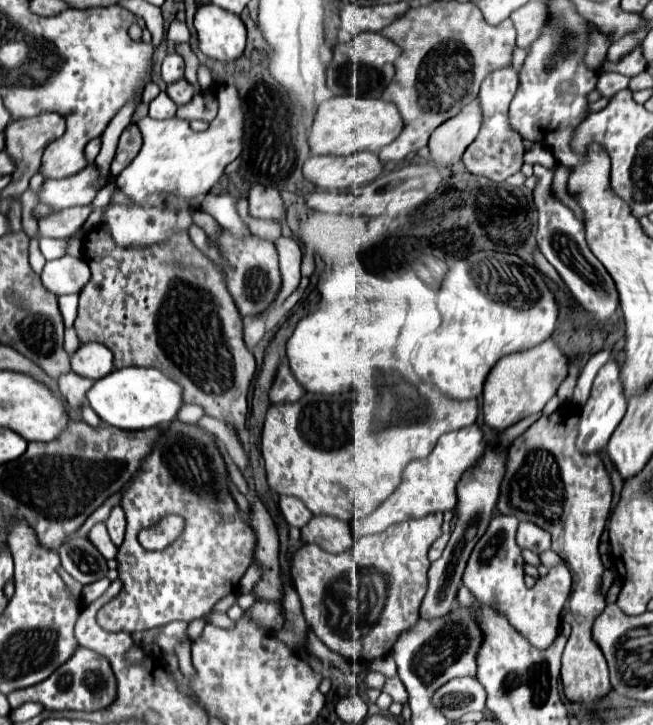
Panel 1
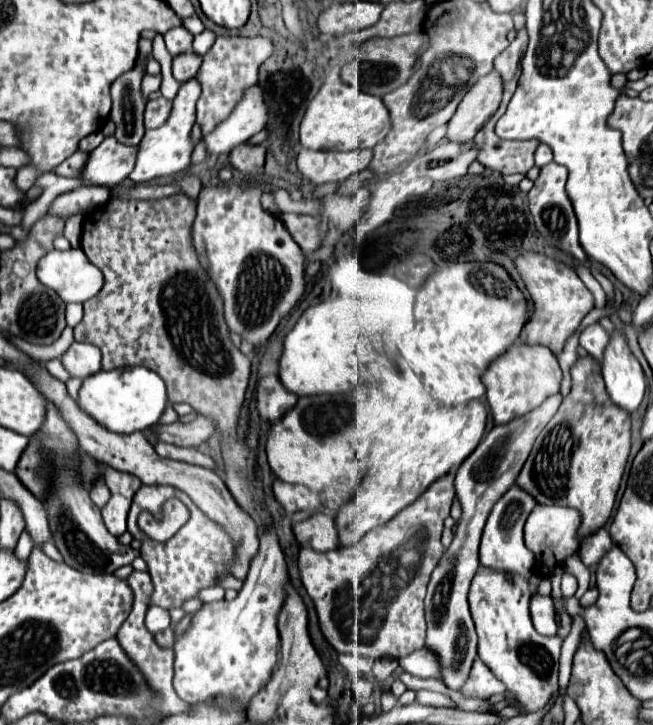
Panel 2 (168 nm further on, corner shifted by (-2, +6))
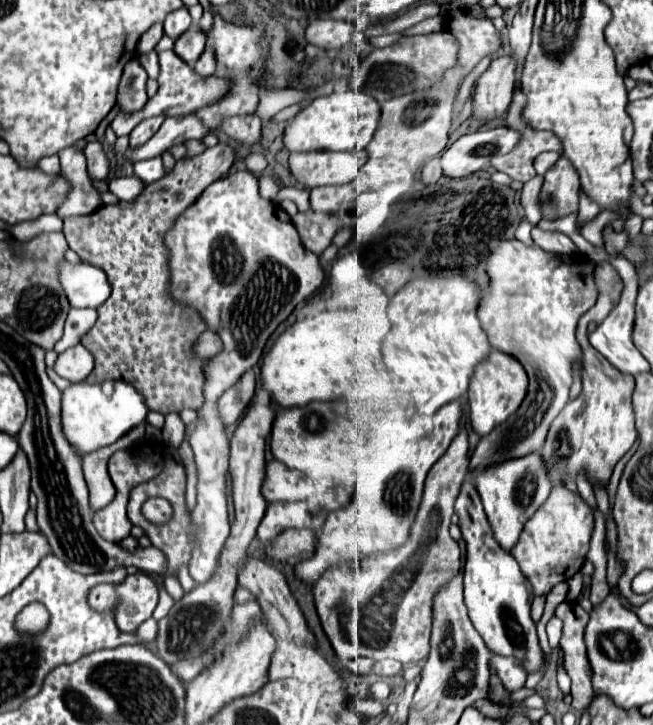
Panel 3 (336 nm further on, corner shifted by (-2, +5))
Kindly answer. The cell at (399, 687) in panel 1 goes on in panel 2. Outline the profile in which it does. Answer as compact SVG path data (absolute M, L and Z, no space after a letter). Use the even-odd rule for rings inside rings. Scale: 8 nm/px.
M421 689L421 691L415 691L417 693L417 703L421 703L421 705L433 705L433 707L455 707L455 703L447 697L447 695L443 695L443 693L435 693L435 691L425 691L425 689Z

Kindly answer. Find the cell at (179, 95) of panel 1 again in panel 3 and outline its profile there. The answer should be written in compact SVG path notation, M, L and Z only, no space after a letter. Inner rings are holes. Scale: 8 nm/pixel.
M191 26L191 30L187 30L187 34L183 34L183 38L175 40L175 52L189 64L195 64L197 58L201 56L201 52L205 50L205 40L207 34L203 30L199 30L197 26Z

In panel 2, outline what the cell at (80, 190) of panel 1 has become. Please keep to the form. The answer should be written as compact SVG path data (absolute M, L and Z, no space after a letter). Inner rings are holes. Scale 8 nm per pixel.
M105 137L105 141L89 153L89 159L79 175L81 183L113 189L131 173L135 165L135 153L137 147L127 147L115 137Z

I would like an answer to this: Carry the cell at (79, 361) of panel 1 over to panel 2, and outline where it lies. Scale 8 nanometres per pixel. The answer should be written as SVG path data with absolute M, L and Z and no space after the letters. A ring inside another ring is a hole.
M73 343L63 355L65 369L79 379L85 379L97 371L101 371L101 349L89 343Z

